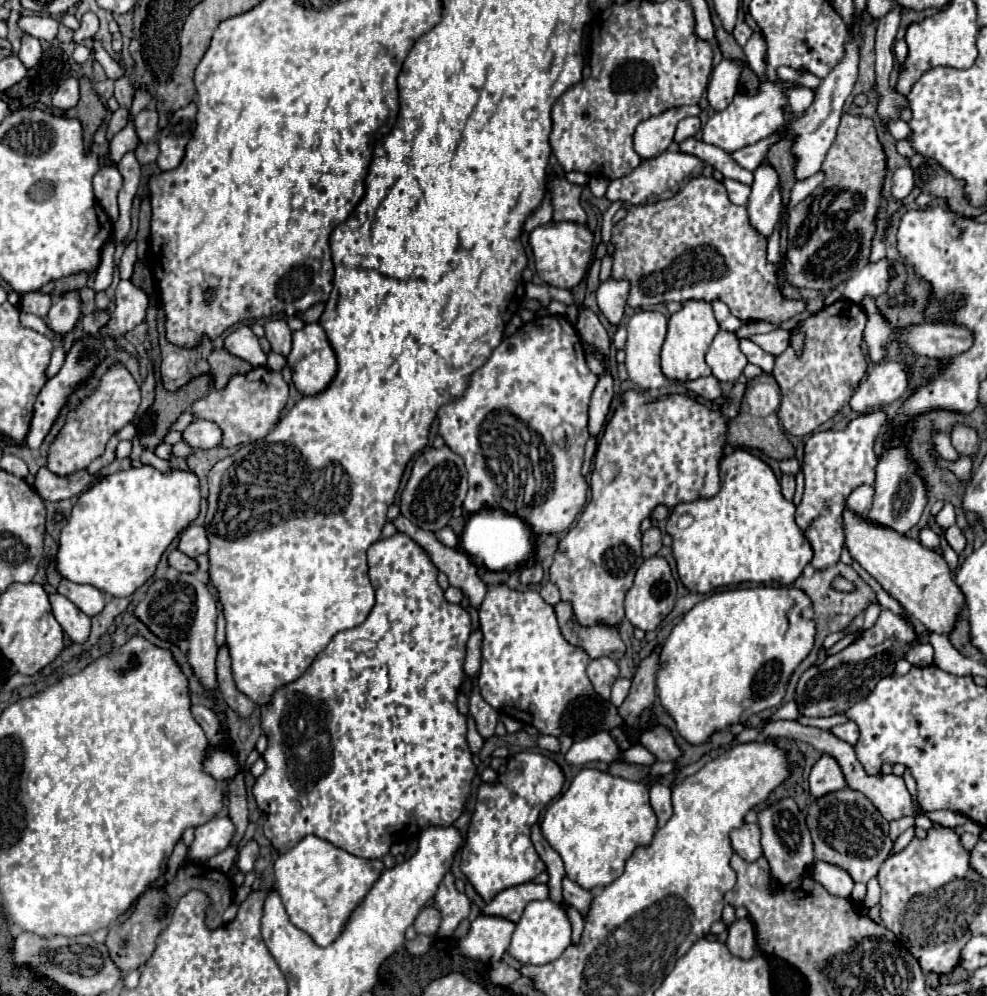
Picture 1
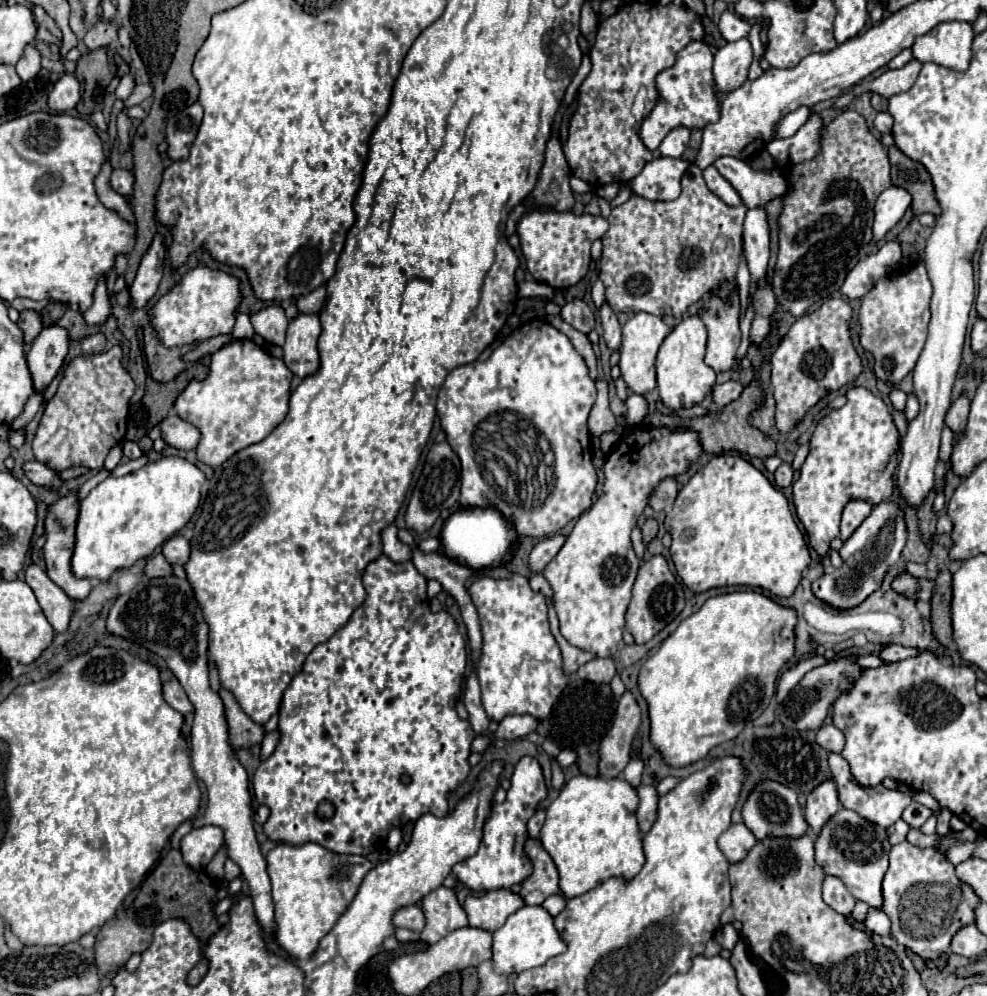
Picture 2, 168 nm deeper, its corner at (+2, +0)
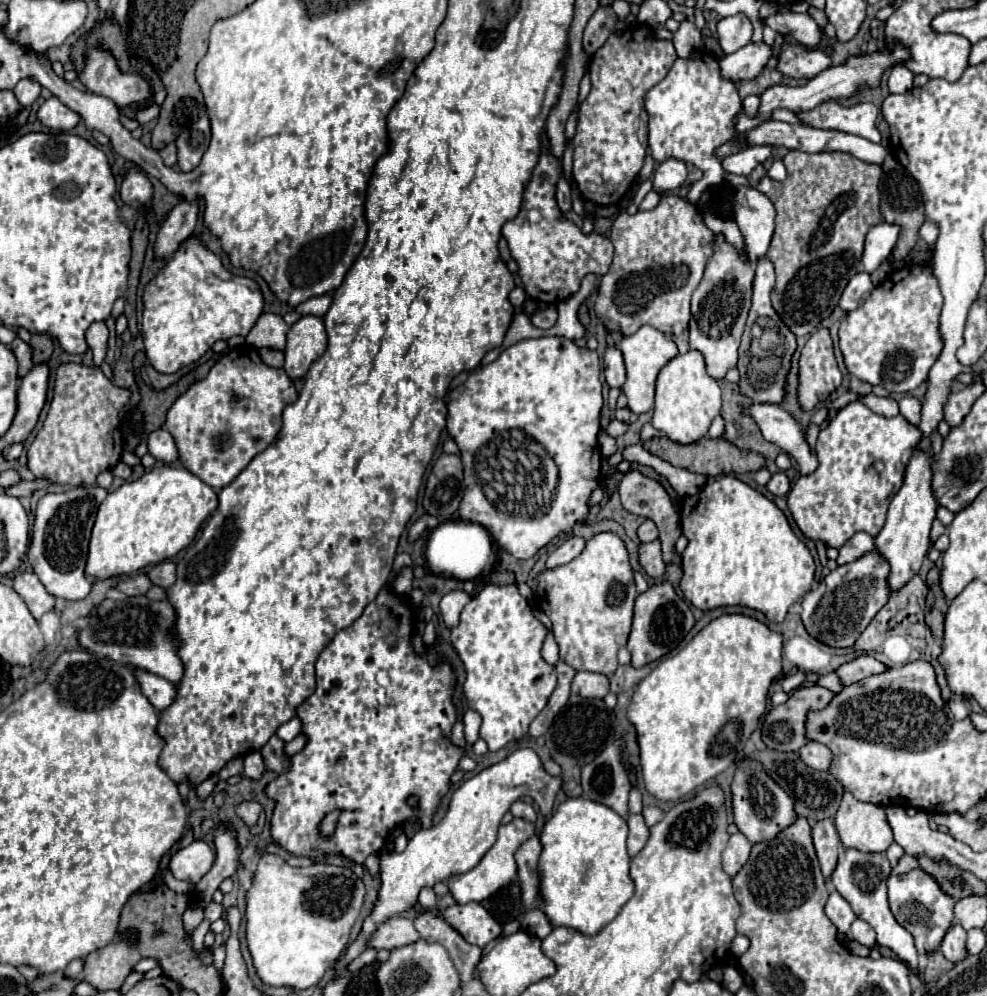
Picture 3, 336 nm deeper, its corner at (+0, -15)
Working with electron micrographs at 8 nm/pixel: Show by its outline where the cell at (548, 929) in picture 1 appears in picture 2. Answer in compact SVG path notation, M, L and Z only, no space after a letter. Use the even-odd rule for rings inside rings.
M522 906L520 910L516 910L514 914L508 916L504 926L500 926L494 932L492 966L494 966L496 974L510 976L512 972L520 974L528 968L536 968L540 964L544 964L546 960L550 960L552 956L558 956L564 952L566 952L566 944L560 940L558 932L554 928L552 916L542 906Z

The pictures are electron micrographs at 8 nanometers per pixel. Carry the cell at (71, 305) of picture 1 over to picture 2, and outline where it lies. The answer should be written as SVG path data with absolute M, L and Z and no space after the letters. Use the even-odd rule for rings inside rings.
M60 326L44 328L40 336L32 342L26 360L36 392L42 392L52 382L52 378L58 374L64 362L66 352L68 352L68 332Z

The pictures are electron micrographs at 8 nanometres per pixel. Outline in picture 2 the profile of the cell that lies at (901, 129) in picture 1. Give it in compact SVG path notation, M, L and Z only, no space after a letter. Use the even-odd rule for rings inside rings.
M878 112L876 118L874 118L874 126L876 126L878 132L888 134L892 130L892 116L888 112Z

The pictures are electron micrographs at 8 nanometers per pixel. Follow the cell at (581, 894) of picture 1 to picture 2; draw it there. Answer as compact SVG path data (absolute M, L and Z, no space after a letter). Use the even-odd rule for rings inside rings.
M528 838L524 844L526 858L532 862L532 874L520 884L520 898L526 906L542 904L548 896L560 894L558 888L558 872L552 864L552 858L542 848L540 840Z

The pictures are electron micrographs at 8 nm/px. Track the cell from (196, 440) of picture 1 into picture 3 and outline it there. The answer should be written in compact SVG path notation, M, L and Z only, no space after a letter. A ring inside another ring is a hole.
M164 427L150 433L150 437L148 437L148 453L154 455L158 461L164 461L164 463L174 463L180 457L178 447L174 443L174 437Z

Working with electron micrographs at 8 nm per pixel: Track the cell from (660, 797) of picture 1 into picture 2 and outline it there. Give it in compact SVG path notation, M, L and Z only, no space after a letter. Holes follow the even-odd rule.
M638 786L638 828L642 834L646 834L652 824L656 822L656 808L658 808L658 794L654 786Z

